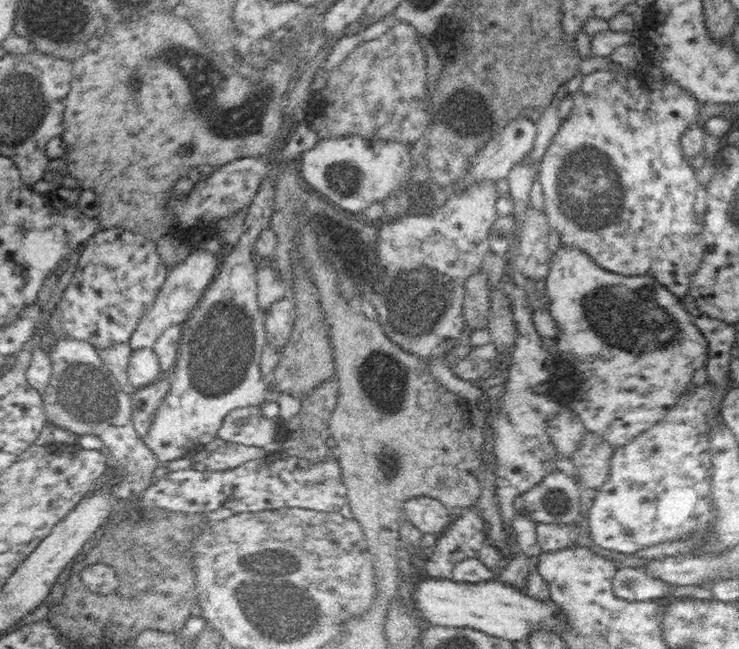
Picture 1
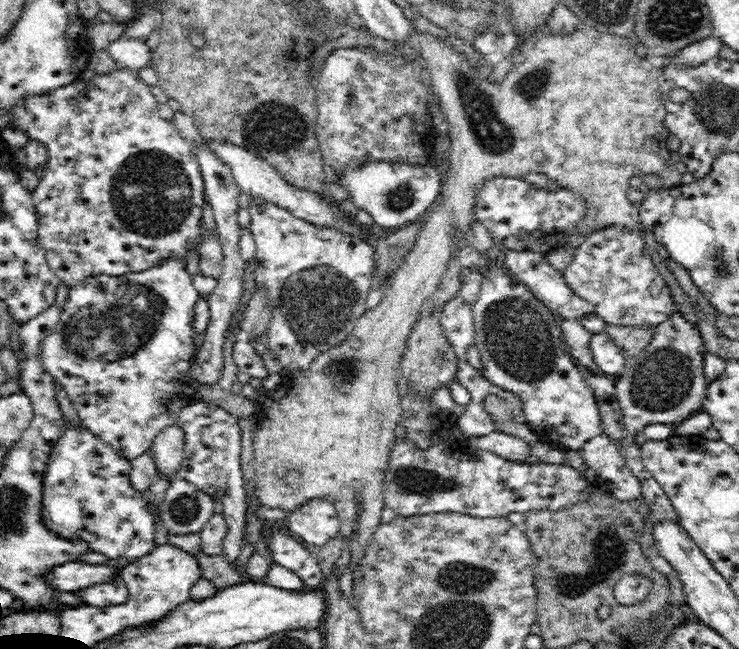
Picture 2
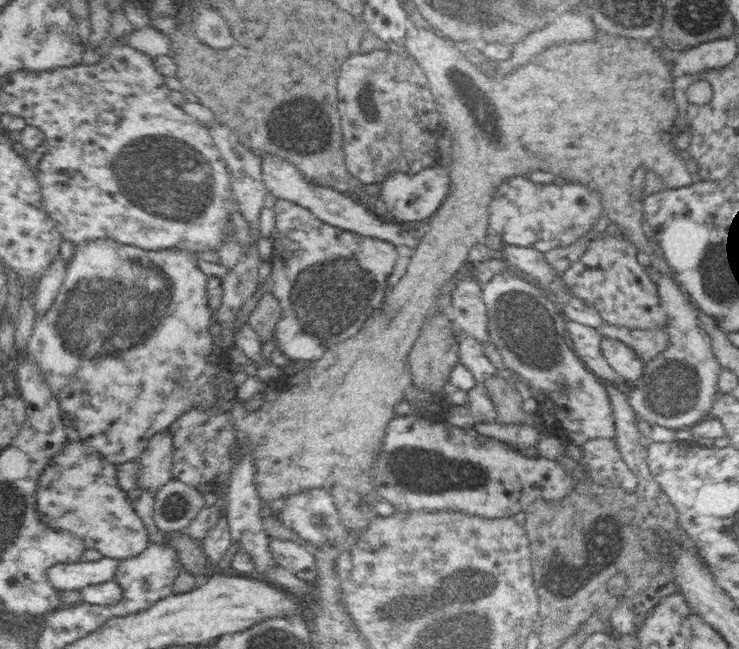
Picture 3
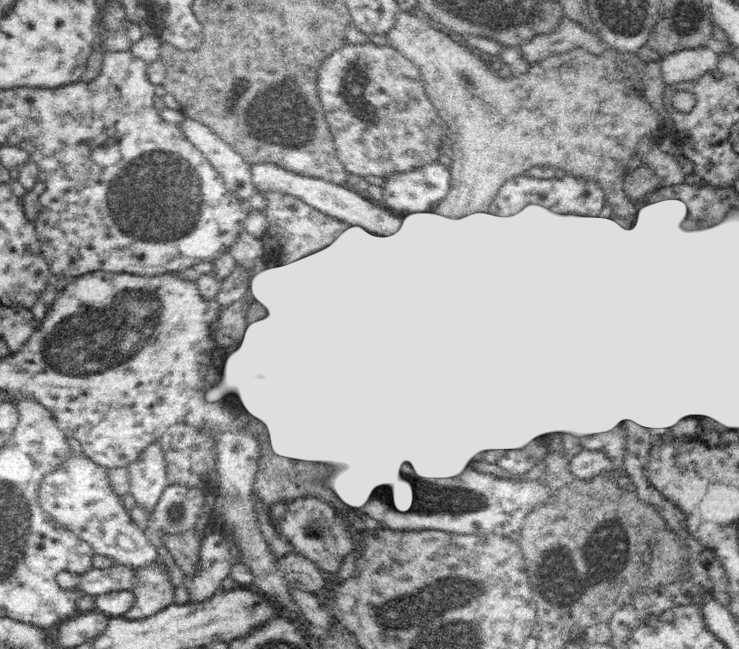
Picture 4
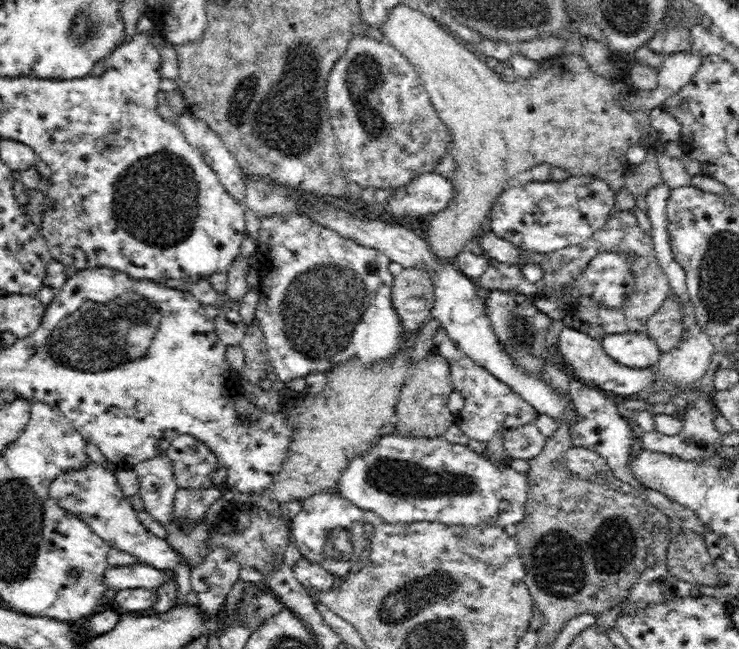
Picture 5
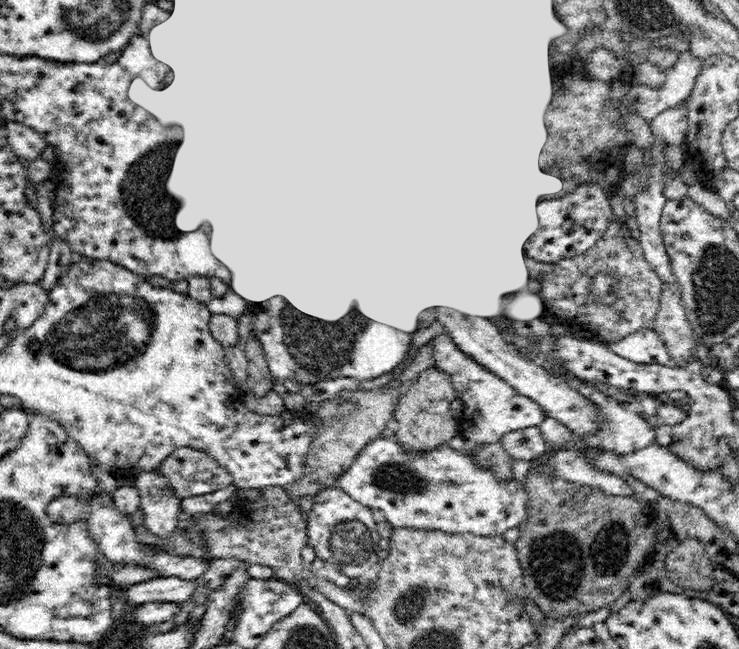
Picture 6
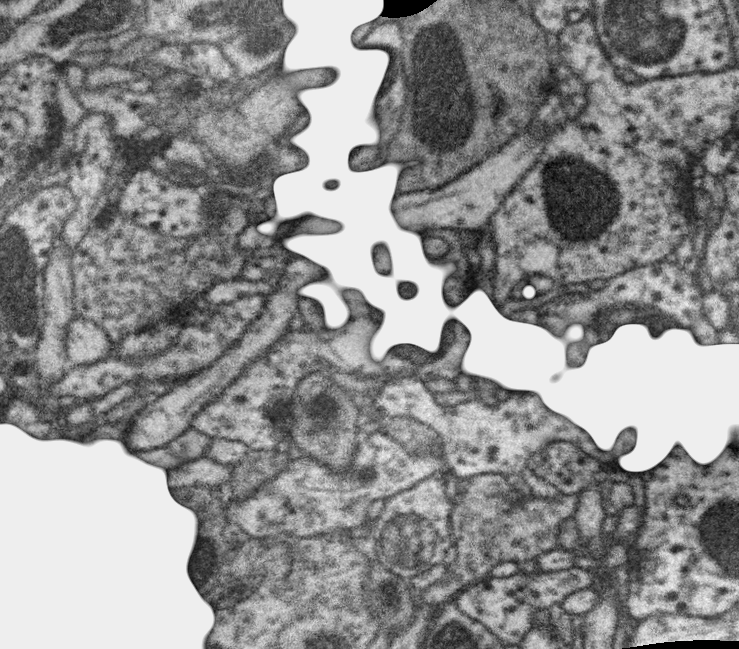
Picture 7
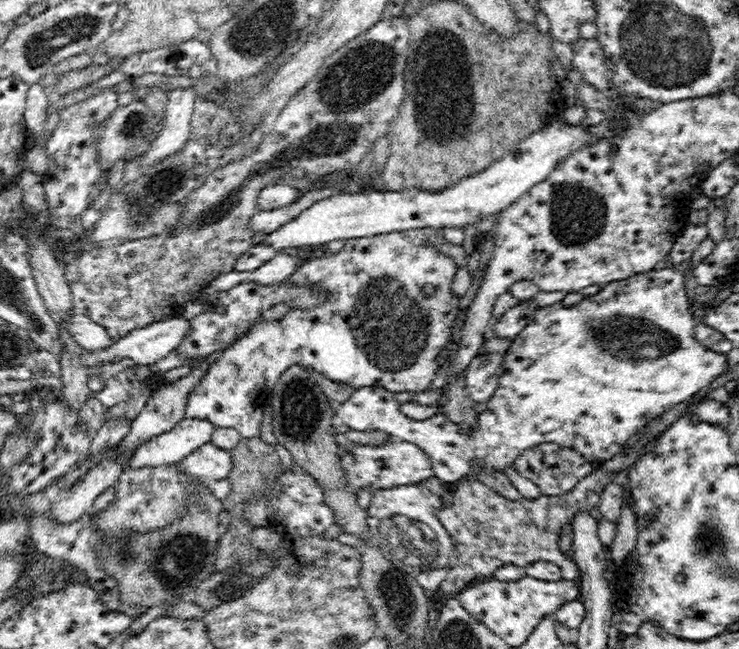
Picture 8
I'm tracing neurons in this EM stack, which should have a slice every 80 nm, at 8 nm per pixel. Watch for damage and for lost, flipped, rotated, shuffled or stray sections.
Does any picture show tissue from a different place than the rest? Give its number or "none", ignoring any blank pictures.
none

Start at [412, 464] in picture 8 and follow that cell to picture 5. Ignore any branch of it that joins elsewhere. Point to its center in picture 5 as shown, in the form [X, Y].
[405, 480]

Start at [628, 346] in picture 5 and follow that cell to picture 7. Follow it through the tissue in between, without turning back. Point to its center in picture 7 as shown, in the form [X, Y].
[85, 342]

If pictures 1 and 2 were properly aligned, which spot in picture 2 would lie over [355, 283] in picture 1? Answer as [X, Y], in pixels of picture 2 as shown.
[379, 288]

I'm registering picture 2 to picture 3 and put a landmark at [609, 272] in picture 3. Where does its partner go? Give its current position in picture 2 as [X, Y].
[609, 270]

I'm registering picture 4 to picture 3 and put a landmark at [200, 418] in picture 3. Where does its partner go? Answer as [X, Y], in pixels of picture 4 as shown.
[192, 418]

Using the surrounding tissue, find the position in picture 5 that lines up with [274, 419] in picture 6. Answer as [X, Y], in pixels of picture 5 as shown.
[268, 412]

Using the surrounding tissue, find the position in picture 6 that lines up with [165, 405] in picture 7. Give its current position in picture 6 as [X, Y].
[577, 398]

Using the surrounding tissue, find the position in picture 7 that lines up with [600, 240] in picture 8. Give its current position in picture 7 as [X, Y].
[605, 226]

